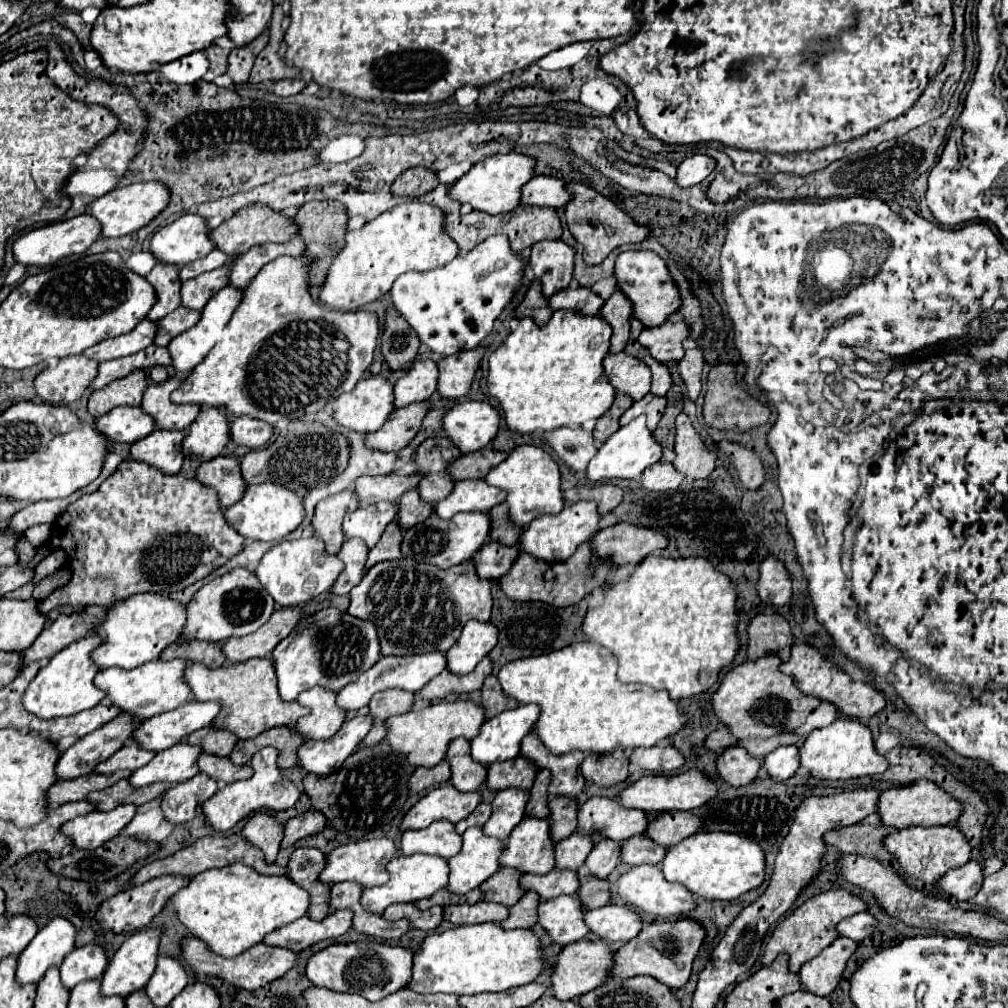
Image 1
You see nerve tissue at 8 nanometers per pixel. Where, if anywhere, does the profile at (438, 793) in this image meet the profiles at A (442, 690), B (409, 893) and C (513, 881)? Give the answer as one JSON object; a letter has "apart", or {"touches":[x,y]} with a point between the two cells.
{"A":"apart","B":"apart","C":"apart"}

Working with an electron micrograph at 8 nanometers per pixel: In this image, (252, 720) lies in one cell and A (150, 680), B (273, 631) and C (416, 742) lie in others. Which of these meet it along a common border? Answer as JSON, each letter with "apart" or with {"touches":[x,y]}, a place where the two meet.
{"A":{"touches":[187,682]},"B":{"touches":[248,659]},"C":"apart"}

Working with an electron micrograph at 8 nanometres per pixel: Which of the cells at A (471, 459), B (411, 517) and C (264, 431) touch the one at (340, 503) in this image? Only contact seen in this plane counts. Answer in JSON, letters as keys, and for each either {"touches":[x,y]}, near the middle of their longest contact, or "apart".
{"A":"apart","B":"apart","C":"apart"}

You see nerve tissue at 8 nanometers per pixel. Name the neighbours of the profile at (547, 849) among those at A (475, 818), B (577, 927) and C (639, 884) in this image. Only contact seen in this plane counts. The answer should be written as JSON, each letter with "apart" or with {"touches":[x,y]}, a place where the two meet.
{"A":"apart","B":"apart","C":"apart"}

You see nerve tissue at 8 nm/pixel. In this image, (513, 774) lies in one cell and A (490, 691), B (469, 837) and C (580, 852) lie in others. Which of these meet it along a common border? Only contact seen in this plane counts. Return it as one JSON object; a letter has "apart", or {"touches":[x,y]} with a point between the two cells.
{"A":"apart","B":"apart","C":"apart"}

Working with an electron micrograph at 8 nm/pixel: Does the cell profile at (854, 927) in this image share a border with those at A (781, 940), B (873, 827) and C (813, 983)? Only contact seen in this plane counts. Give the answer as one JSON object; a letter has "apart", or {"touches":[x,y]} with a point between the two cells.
{"A":{"touches":[844,919]},"B":"apart","C":{"touches":[850,938]}}

